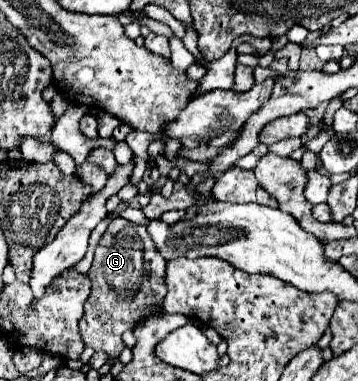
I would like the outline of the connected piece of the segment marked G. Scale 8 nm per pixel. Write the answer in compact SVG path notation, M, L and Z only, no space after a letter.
M115 218L109 222L109 228L95 250L95 260L87 276L91 278L91 294L79 322L81 338L85 346L91 346L95 352L105 352L109 360L117 360L125 348L121 334L131 330L143 316L161 308L163 296L167 294L163 280L165 260L157 246L153 246L147 226Z

